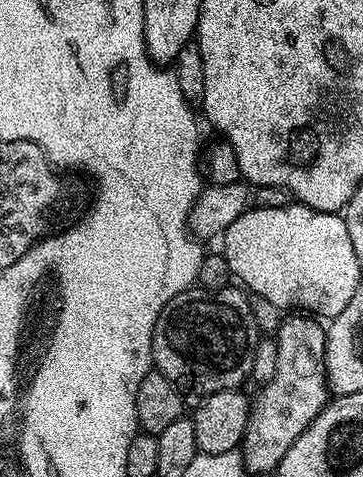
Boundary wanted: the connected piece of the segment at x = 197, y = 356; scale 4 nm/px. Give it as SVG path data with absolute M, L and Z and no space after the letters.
M197 286L184 290L164 306L154 323L153 367L174 383L183 397L201 398L220 390L241 389L242 383L251 379L254 345L260 333L252 318L250 296L237 287L215 292Z

